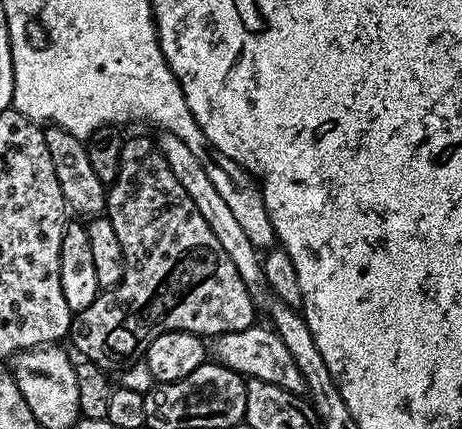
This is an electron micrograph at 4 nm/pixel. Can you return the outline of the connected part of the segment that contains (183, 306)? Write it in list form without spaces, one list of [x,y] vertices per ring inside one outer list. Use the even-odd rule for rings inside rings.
[[[131,138],[122,148],[118,176],[107,187],[106,217],[114,224],[114,232],[124,245],[124,278],[110,290],[101,290],[90,308],[75,311],[70,342],[76,345],[81,359],[111,371],[112,353],[136,354],[162,332],[185,330],[201,336],[219,336],[244,330],[257,321],[257,303],[253,302],[242,276],[234,268],[234,260],[226,256],[218,236],[210,232],[210,224],[202,220],[202,212],[194,208],[194,200],[186,196],[186,188],[174,180],[170,164],[162,156],[159,145],[148,138]]]

